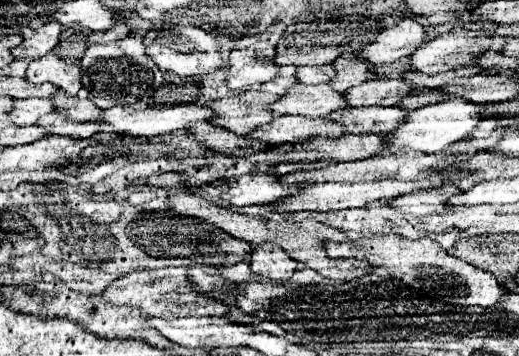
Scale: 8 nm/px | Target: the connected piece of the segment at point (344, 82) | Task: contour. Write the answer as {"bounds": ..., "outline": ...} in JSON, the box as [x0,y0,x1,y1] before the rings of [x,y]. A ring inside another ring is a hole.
{"bounds":[332,54,374,92],"outline":[[[342,54],[336,62],[334,62],[334,68],[336,68],[336,78],[334,78],[334,84],[332,88],[338,90],[338,92],[346,92],[350,90],[352,86],[358,86],[360,82],[368,82],[374,76],[374,64],[366,64],[366,60],[358,60],[356,54],[348,56],[348,54]]]}

